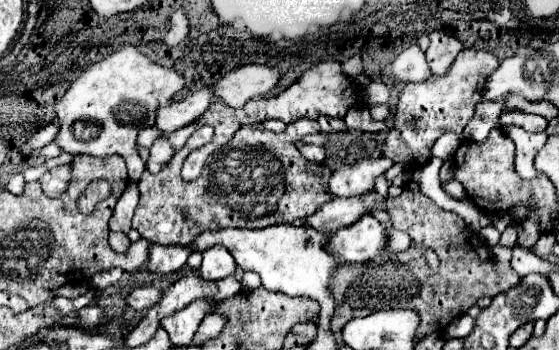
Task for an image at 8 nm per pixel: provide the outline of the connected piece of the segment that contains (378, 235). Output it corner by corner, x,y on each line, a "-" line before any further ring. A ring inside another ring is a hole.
370,213
356,223
338,229
328,239
328,251
348,263
366,263
378,253
386,253
388,229

